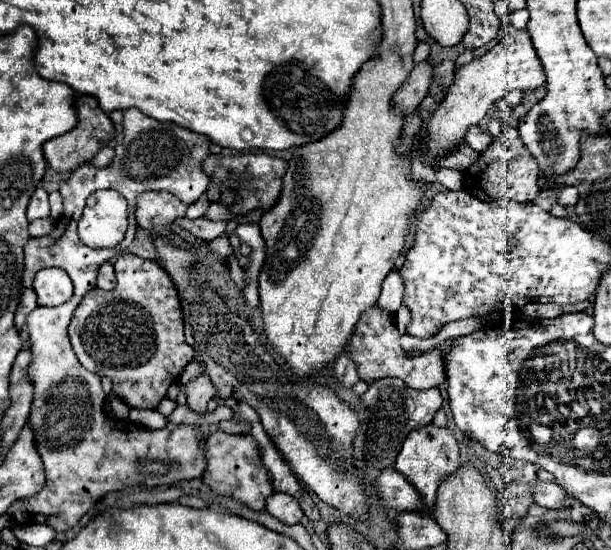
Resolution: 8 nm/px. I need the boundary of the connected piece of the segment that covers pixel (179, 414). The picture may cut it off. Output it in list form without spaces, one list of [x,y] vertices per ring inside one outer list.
[[[177,406],[167,420],[173,424],[203,424],[203,414],[191,414],[189,406]]]

